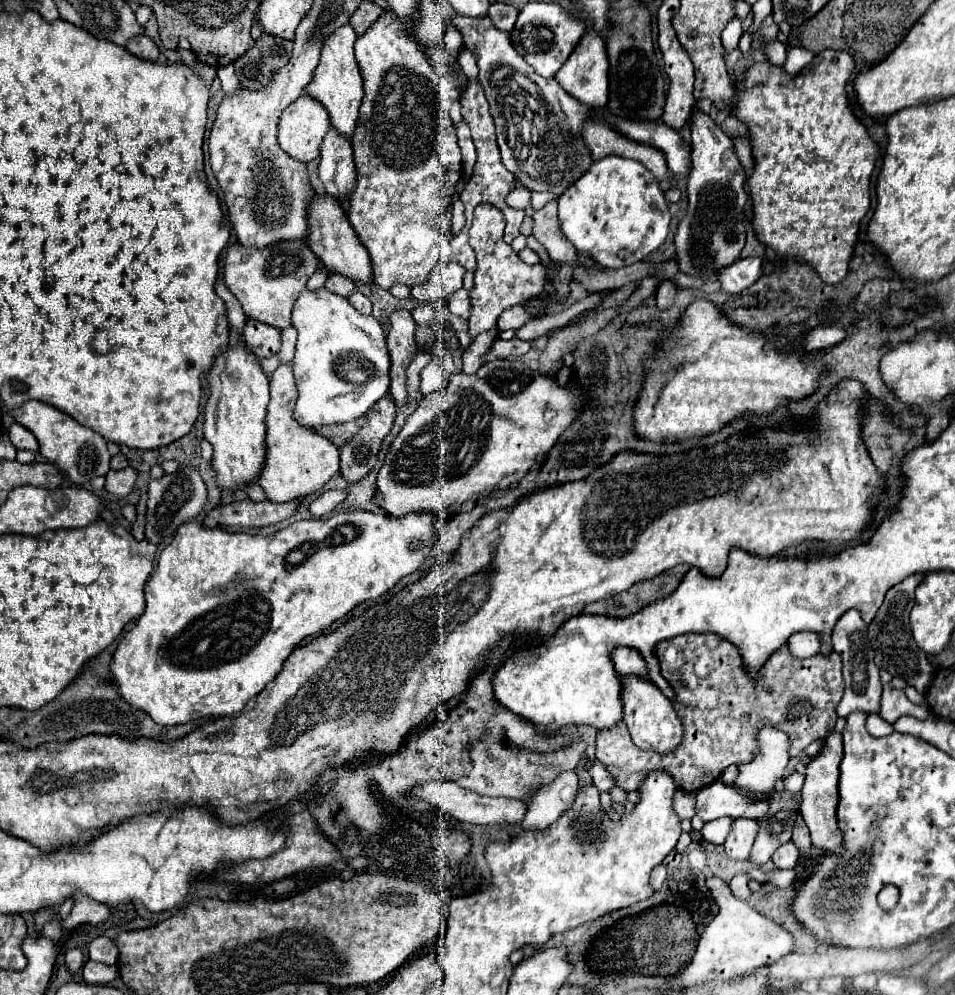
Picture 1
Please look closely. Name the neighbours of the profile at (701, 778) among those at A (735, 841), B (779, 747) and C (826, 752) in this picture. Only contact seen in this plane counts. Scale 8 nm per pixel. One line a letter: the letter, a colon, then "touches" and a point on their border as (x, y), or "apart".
A: apart
B: touches (758, 742)
C: touches (827, 733)

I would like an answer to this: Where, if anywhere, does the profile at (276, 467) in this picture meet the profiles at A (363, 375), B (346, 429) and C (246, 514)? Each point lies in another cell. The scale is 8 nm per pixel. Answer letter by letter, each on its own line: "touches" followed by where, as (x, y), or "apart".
A: touches (295, 400)
B: touches (317, 433)
C: touches (283, 502)

